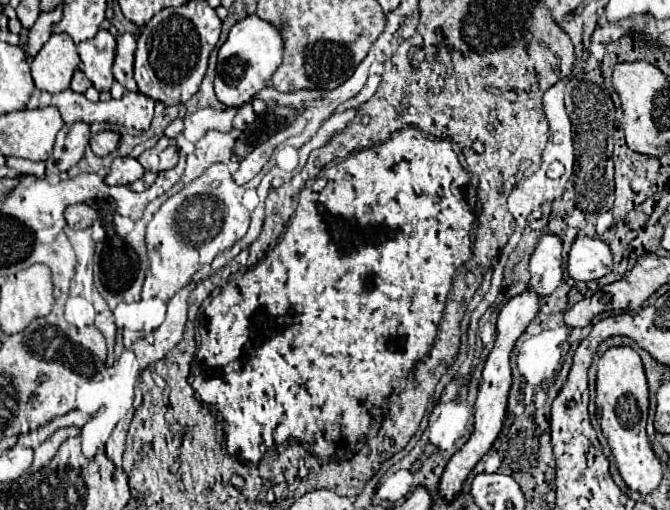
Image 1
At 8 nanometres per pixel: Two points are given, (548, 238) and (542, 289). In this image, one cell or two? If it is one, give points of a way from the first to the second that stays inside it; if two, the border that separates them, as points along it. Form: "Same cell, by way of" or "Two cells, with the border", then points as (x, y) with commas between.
Same cell, by way of (546, 287)

